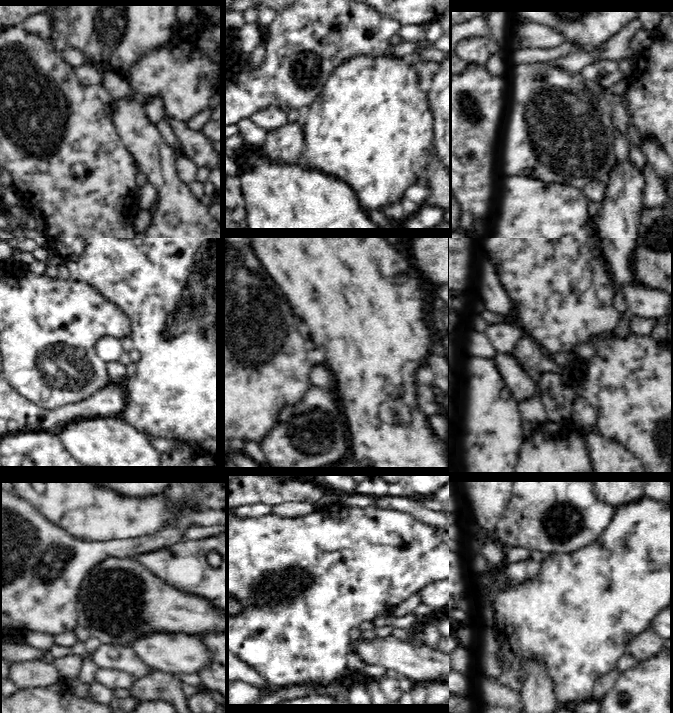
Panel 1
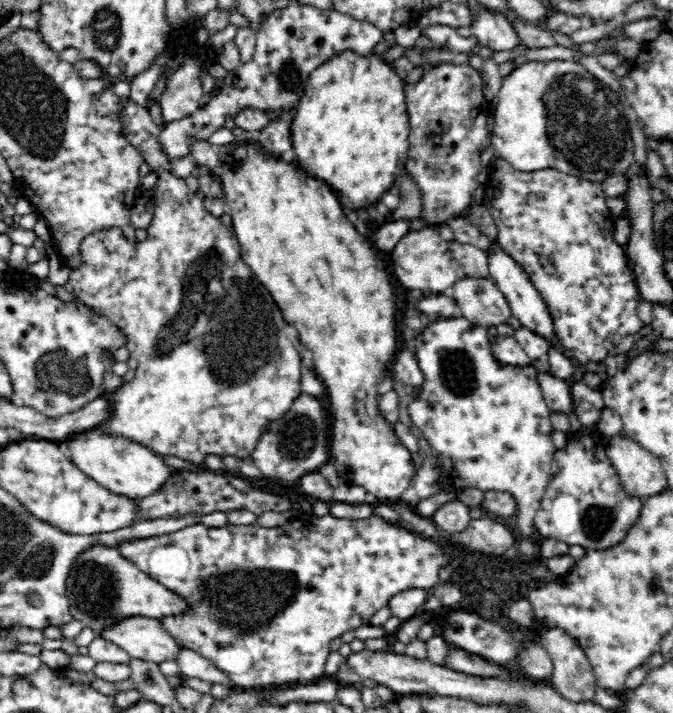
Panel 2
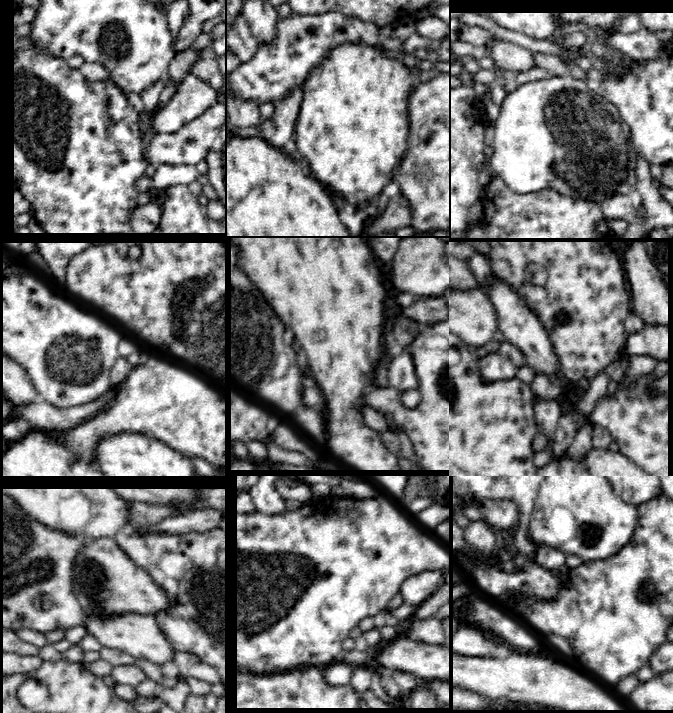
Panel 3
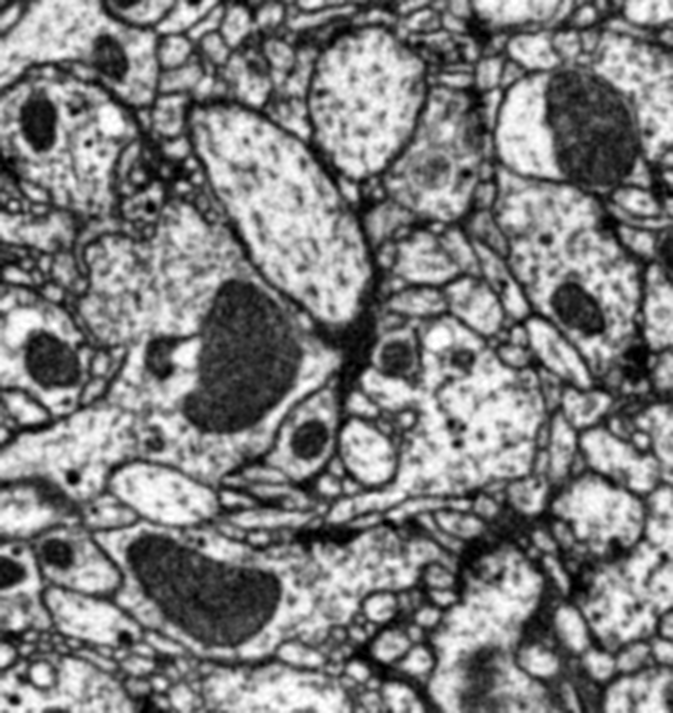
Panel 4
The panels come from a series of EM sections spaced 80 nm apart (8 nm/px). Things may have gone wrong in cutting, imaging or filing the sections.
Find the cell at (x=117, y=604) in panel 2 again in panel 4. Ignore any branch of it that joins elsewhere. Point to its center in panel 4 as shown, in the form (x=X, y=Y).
(x=69, y=558)

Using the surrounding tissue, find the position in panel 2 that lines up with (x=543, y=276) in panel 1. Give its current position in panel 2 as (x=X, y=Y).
(x=571, y=281)

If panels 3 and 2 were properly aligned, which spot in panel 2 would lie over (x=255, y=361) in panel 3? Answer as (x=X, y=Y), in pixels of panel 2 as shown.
(x=262, y=349)

